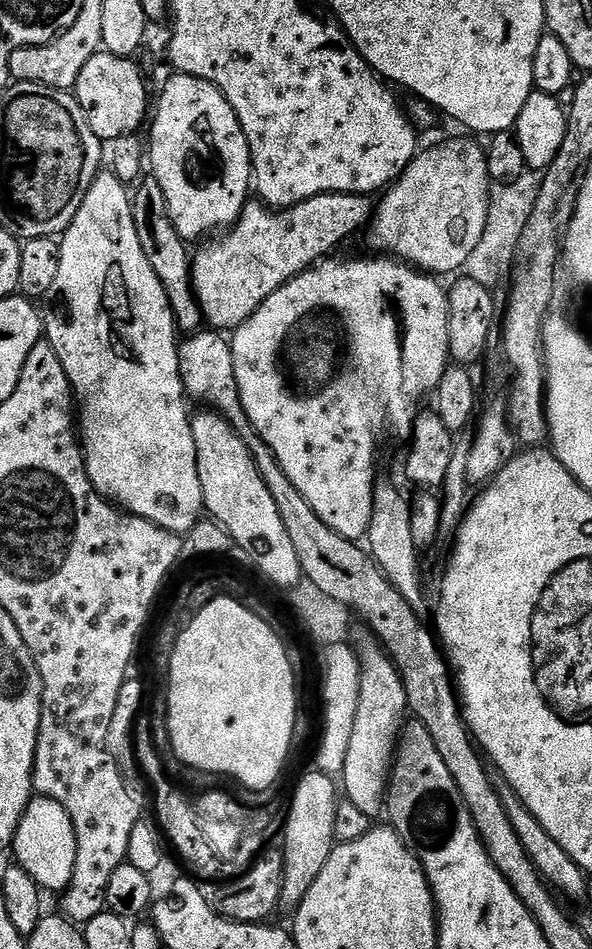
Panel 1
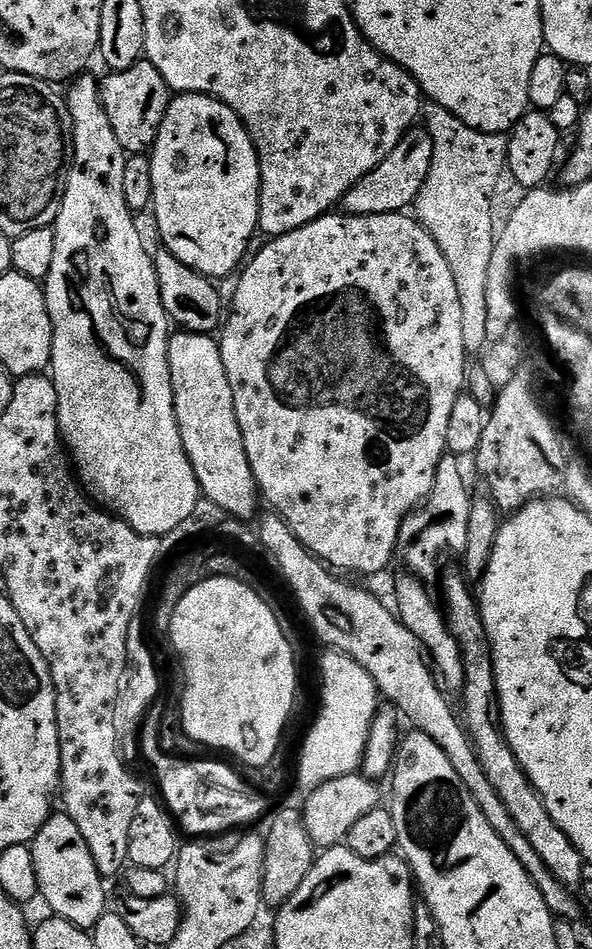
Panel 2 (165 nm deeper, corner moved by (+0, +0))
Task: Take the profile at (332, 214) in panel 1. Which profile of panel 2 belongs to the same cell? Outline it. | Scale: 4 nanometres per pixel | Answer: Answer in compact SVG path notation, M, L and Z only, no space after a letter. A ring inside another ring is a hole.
M413 126L394 146L394 150L366 178L354 185L344 195L342 208L349 216L369 216L370 214L390 214L411 209L422 184L430 173L431 160L434 158L434 142L427 127Z

